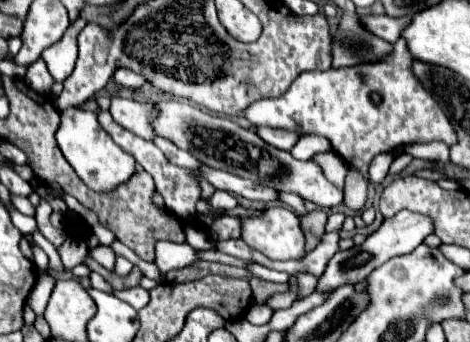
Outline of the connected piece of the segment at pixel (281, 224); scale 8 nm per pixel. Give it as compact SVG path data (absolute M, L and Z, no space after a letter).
M272 206L260 210L258 216L242 216L242 240L268 256L270 260L302 260L306 256L306 238L300 226L300 218L286 206Z

